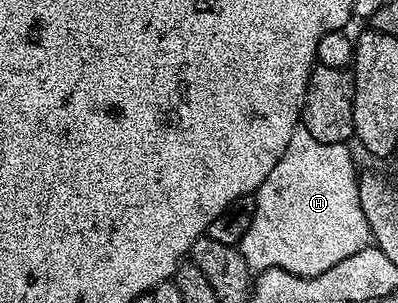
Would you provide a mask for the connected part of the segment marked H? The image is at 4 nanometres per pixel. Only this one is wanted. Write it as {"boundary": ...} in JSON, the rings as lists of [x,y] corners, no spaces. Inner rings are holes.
{"boundary":[[[300,126],[293,131],[283,158],[275,162],[275,170],[267,174],[255,193],[255,218],[251,218],[251,230],[243,234],[239,245],[250,270],[260,274],[268,268],[282,268],[296,276],[318,276],[331,270],[331,266],[339,266],[343,258],[370,247],[369,223],[363,218],[363,206],[359,206],[359,168],[353,165],[349,147],[348,143],[319,142]]]}

